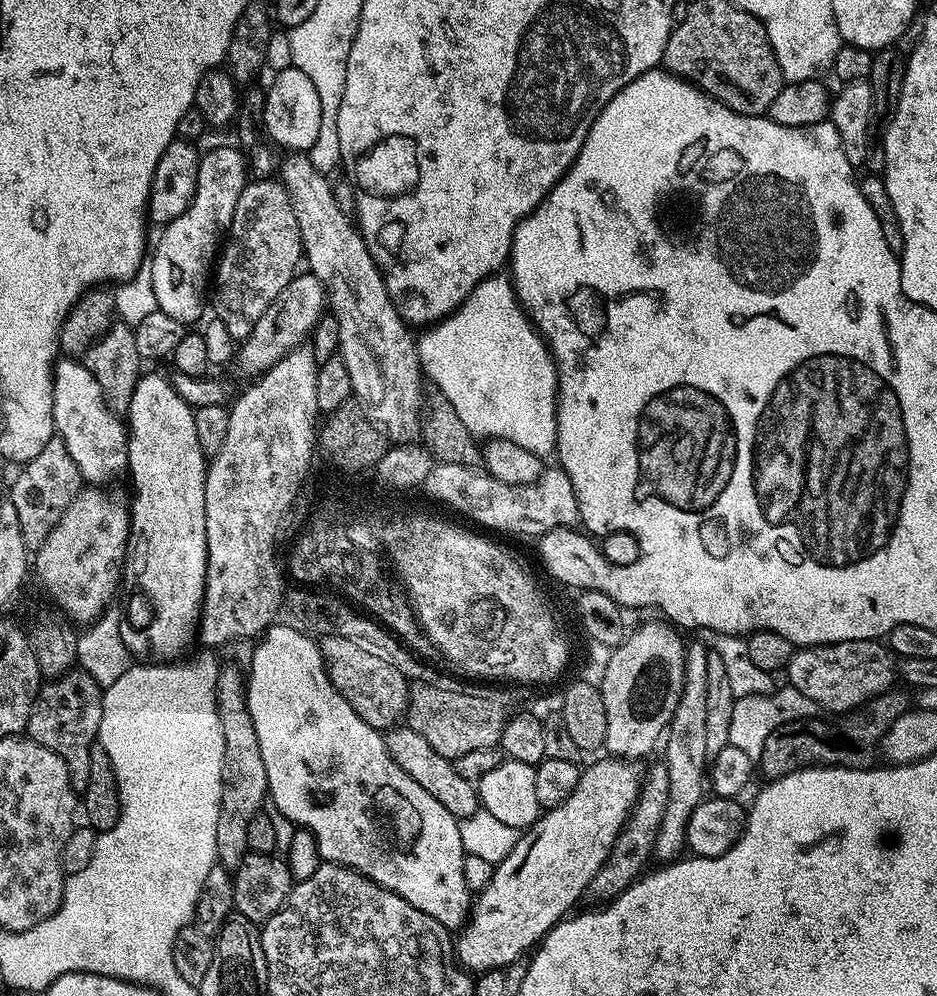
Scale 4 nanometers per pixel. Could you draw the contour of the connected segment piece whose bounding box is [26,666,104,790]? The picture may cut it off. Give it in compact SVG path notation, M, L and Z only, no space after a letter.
M79 666L70 669L66 674L49 679L41 683L40 693L34 702L34 710L30 714L30 722L26 729L27 735L40 744L47 744L57 752L66 762L68 772L72 775L72 783L77 789L84 789L90 778L90 750L92 745L97 743L100 735L100 723L102 722L102 702L104 701L103 691L87 672Z

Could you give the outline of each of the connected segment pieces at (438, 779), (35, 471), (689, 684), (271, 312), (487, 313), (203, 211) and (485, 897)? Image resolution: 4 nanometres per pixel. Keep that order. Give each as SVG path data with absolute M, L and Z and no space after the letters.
M393 727L384 736L384 744L388 747L390 758L394 758L394 762L398 762L398 766L402 766L402 770L406 770L406 774L410 774L410 778L422 786L422 790L438 798L438 802L442 802L442 806L446 806L452 816L463 818L474 814L481 807L477 785L460 777L452 761L438 754L438 750L434 750L434 746L430 746L430 742L426 742L426 738L422 738L422 734L415 732L412 727Z
M54 438L42 446L34 458L30 458L24 465L18 482L10 488L10 503L18 510L18 522L22 526L24 545L29 550L40 548L50 538L50 532L58 526L62 514L70 506L70 502L82 487L82 477L70 450L59 438Z
M689 647L684 657L684 689L680 695L680 705L668 723L663 748L662 758L670 774L670 798L666 814L662 814L654 856L657 861L672 862L683 853L680 851L685 851L686 826L690 822L690 814L694 814L701 800L705 799L706 771L710 766L706 750L706 655L696 648Z
M304 270L299 274L292 277L292 281L286 285L286 287L282 290L282 294L278 294L278 298L274 298L274 302L270 302L270 306L266 306L266 314L262 314L262 318L258 318L258 322L254 322L254 330L250 330L250 334L248 335L248 339L243 341L239 345L240 353L236 356L236 364L241 368L242 371L245 372L246 375L252 376L248 378L257 377L259 374L263 374L268 371L269 368L272 368L279 362L283 356L285 356L288 352L293 352L296 348L301 347L311 337L312 329L315 328L318 321L320 321L321 316L325 315L326 312L326 293L324 290L324 286L322 282L318 282L318 278L316 275L310 271Z
M493 274L487 276L483 282L477 286L469 296L460 304L455 312L451 312L445 316L443 320L425 327L421 336L415 337L416 353L420 359L421 369L429 381L432 380L435 387L450 402L450 406L454 406L454 410L458 410L458 418L462 418L462 422L466 422L466 426L470 429L473 436L477 438L493 438L496 440L509 440L518 446L522 446L522 450L530 450L534 454L538 454L541 458L551 457L556 450L556 397L560 391L560 378L556 375L556 360L552 357L552 352L543 336L536 331L535 324L528 318L527 312L520 306L520 299L516 297L516 287L512 285L511 279L504 274Z
M220 144L208 153L205 151L200 157L196 189L190 206L186 206L178 218L163 225L161 232L164 233L156 244L156 253L150 256L154 298L158 298L159 311L170 314L170 318L178 318L178 322L185 326L195 325L192 323L204 312L204 291L207 288L209 291L210 273L218 256L216 243L232 227L238 194L242 194L249 180L249 165L245 153L239 147Z
M607 758L597 764L585 767L580 773L578 786L574 786L574 794L566 798L566 802L557 808L549 808L540 819L521 835L514 850L506 854L506 858L492 869L490 882L475 897L466 923L459 929L458 939L454 944L454 955L465 969L473 973L490 972L507 969L521 959L524 951L535 949L551 928L565 919L573 911L568 900L579 905L583 892L589 891L594 874L606 862L612 852L618 834L628 821L642 783L642 768L635 760L623 758Z

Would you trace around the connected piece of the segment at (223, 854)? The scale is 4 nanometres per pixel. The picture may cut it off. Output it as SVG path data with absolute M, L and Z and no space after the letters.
M232 662L225 663L218 674L216 683L216 705L220 711L222 722L222 738L224 739L224 769L222 770L222 798L218 810L218 842L216 858L229 870L235 870L250 849L246 842L246 834L250 822L265 807L269 799L266 765L262 762L262 750L258 746L258 734L254 734L254 722L248 709L246 676Z

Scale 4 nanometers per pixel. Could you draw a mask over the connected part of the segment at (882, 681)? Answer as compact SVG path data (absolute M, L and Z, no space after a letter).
M847 640L841 644L821 644L818 648L800 648L793 651L786 667L787 683L796 688L806 698L814 698L821 709L832 711L832 714L851 712L861 704L879 696L881 692L893 687L892 679L898 676L898 660L895 655L880 640Z

